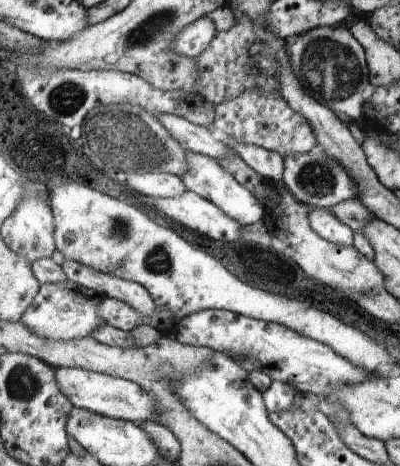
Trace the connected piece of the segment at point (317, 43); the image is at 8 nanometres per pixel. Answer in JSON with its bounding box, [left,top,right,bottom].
[286,25,371,125]

